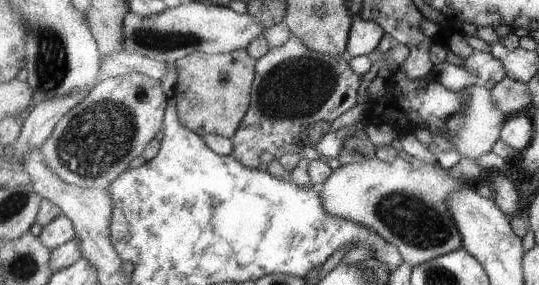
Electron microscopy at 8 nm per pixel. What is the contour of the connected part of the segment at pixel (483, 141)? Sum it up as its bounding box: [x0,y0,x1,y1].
[445,83,508,158]

